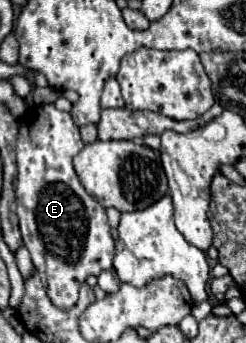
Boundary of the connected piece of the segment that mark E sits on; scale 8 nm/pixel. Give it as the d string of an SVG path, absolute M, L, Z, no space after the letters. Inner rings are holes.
M54 104L36 106L28 118L20 122L16 144L16 204L20 232L50 302L60 310L74 308L86 276L112 270L114 258L114 240L110 236L106 210L84 190L72 166L74 156L82 148L78 126L68 112L58 110Z

